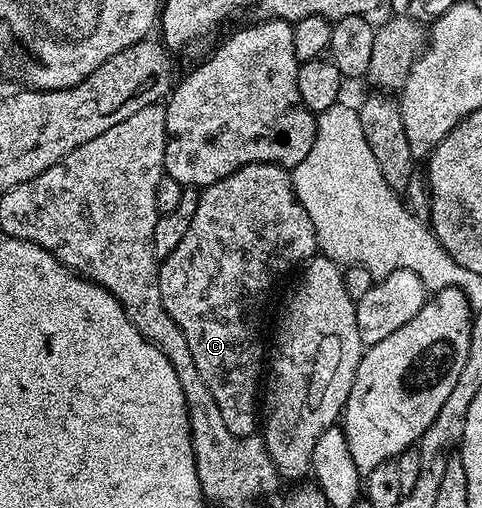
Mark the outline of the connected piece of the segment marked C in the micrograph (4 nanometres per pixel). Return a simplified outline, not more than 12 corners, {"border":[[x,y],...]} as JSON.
{"border":[[291,172],[206,185],[159,297],[231,438],[257,432],[262,306],[316,255]]}

